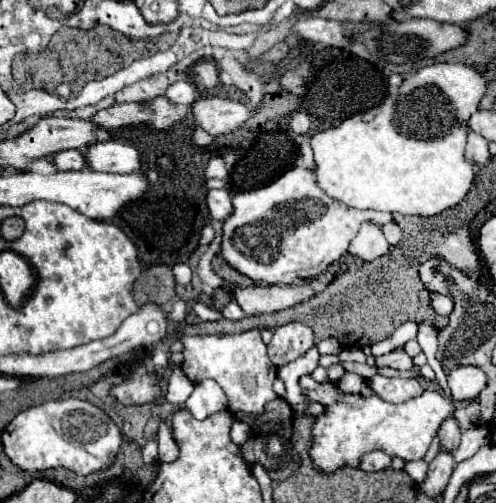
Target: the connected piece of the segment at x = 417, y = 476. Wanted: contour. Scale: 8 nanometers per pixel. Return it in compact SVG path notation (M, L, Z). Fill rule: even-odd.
M425 460L407 462L407 464L405 464L405 472L407 472L417 484L421 484L421 482L427 478L427 462L425 462Z

